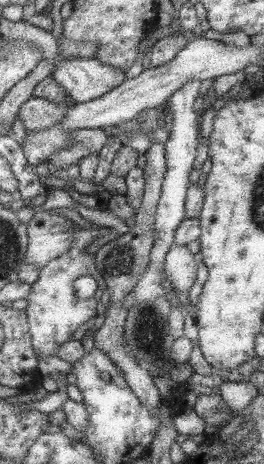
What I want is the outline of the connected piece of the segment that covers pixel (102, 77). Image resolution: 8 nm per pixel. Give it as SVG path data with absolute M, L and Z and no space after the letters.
M95 57L63 59L53 67L49 79L57 81L73 103L87 103L103 97L127 81L121 67L111 67Z

